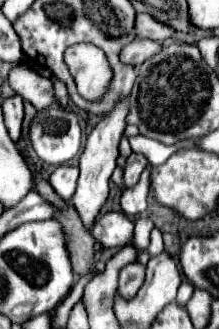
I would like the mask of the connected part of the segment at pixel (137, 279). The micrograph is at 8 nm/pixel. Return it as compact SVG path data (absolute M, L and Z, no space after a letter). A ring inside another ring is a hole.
M129 263L119 273L117 293L121 297L135 297L135 293L143 285L143 279L145 279L145 265L141 265L141 263Z

